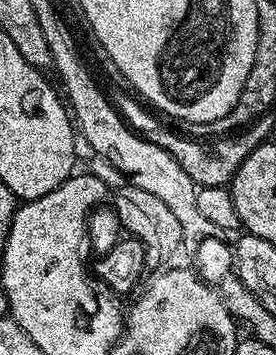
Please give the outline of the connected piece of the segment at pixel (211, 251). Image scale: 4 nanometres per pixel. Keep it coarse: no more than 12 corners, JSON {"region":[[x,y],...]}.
{"region":[[75,35],[50,42],[79,135],[182,225],[196,264],[234,248],[198,211],[190,174],[96,85]]}

